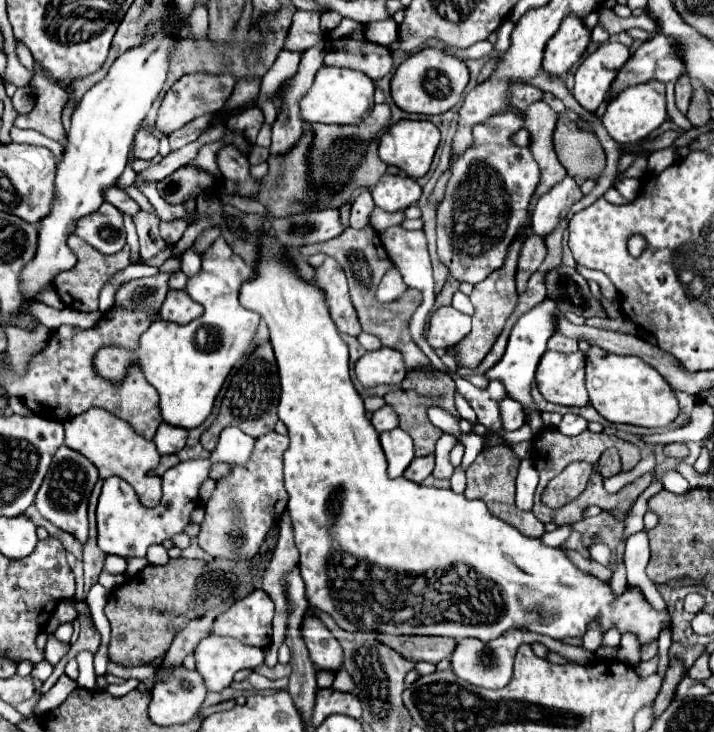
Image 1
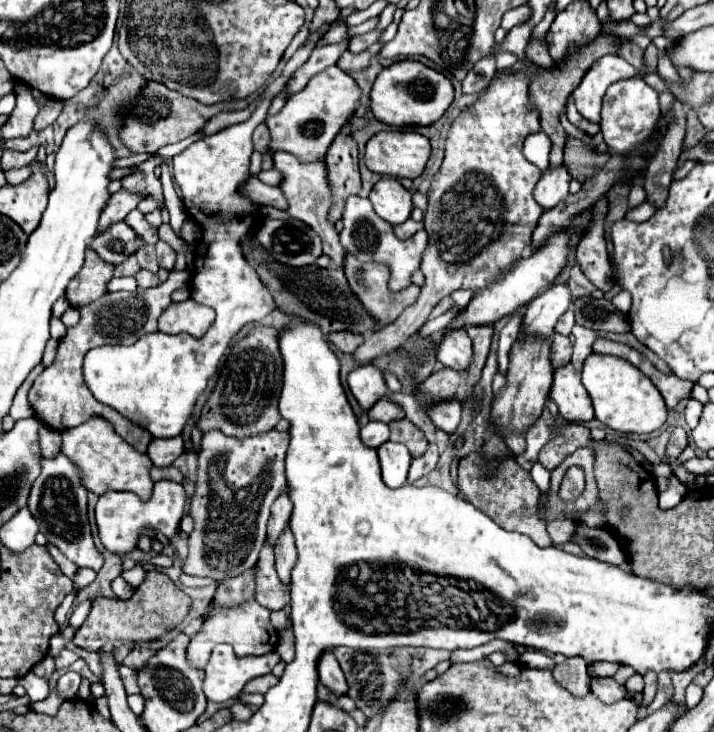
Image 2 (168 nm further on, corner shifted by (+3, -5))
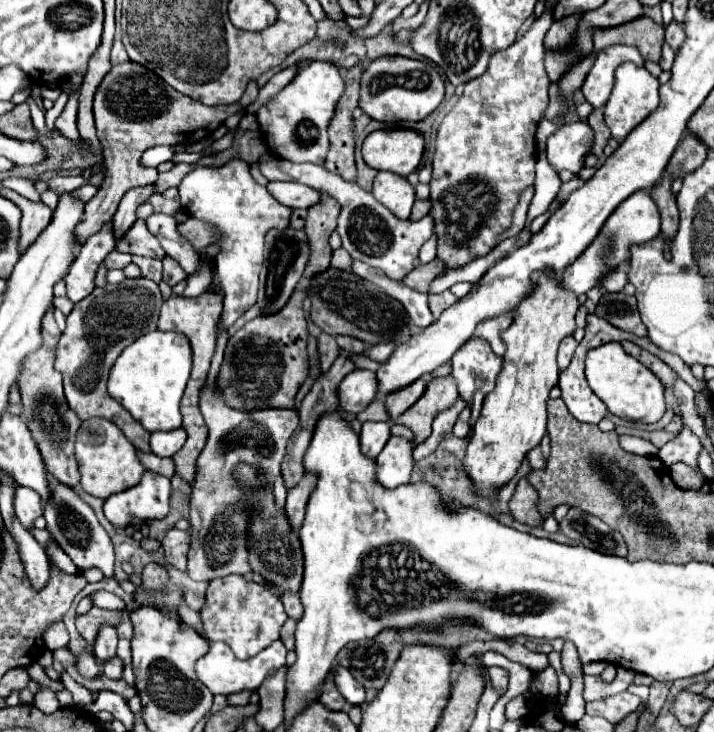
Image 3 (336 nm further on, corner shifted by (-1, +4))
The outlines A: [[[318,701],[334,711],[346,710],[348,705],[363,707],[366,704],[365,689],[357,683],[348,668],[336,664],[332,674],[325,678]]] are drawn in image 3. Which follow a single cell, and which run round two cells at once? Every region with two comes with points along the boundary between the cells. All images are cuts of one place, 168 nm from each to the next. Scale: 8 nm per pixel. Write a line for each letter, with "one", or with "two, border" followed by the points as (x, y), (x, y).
A: two, border (332, 674), (335, 687), (348, 704)

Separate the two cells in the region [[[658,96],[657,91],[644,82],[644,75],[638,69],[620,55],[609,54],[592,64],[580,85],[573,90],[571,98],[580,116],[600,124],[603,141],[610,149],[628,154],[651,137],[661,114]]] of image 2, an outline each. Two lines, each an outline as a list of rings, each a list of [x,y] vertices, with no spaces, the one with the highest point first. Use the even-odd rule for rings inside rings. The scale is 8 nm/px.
[[[618,54],[604,55],[597,59],[584,74],[580,85],[575,87],[571,96],[580,116],[590,122],[599,123],[608,86],[639,75],[641,75],[639,70],[632,67],[626,59]]]
[[[644,75],[621,80],[608,86],[599,122],[605,144],[619,154],[628,154],[637,145],[647,141],[661,114],[658,96],[657,91],[644,82]]]

